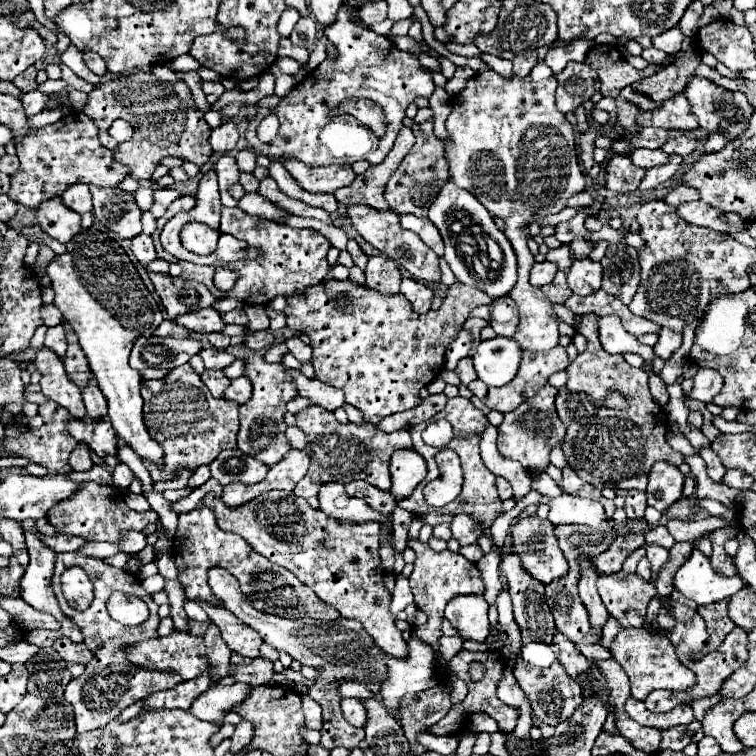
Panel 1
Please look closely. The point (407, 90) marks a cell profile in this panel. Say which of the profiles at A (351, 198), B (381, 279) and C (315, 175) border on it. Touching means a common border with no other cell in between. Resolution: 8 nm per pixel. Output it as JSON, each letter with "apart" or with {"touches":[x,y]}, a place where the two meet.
{"A":{"touches":[389,150]},"B":"apart","C":{"touches":[315,165]}}

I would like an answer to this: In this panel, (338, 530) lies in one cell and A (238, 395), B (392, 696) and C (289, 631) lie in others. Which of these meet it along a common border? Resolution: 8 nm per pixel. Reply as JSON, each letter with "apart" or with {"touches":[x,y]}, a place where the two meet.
{"A":"apart","B":{"touches":[405,656]},"C":{"touches":[365,631]}}

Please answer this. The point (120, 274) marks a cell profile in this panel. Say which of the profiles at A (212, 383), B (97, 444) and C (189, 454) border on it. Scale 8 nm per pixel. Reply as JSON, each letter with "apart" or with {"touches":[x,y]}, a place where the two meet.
{"A":"apart","B":{"touches":[113,427]},"C":{"touches":[150,433]}}

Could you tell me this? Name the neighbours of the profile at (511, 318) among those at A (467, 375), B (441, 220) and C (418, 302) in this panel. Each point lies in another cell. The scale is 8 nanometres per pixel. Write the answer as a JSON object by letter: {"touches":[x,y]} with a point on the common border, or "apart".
{"A":"apart","B":{"touches":[501,296]},"C":"apart"}

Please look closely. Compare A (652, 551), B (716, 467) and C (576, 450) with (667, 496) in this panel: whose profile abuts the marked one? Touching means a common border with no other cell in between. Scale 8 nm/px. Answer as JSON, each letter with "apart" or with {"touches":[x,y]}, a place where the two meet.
{"A":"apart","B":"apart","C":{"touches":[653,466]}}

